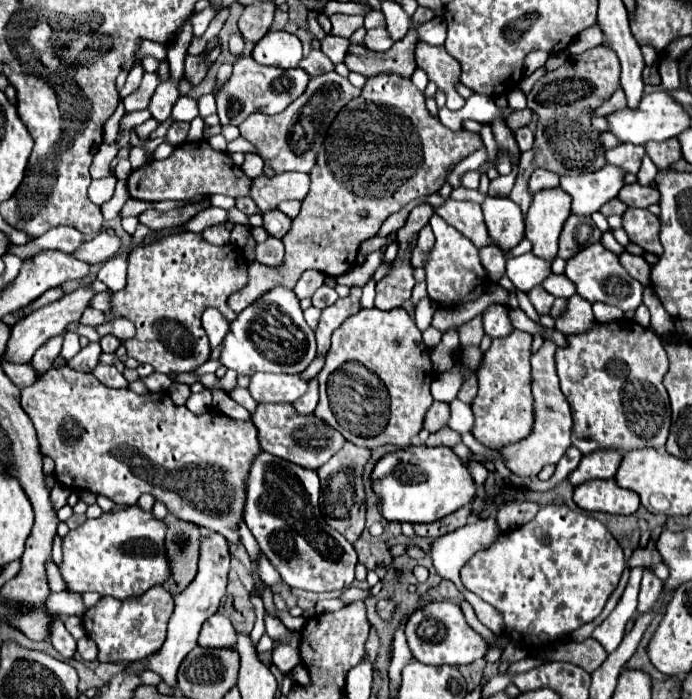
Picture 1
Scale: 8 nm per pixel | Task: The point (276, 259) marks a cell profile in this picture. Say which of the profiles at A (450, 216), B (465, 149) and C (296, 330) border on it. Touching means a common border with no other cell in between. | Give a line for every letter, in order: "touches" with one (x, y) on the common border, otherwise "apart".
A: apart
B: touches (275, 266)
C: apart

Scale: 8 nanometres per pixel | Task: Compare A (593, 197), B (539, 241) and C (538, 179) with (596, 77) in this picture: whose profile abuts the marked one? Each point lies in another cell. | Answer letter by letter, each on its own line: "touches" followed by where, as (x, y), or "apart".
A: touches (585, 173)
B: touches (529, 206)
C: touches (542, 168)

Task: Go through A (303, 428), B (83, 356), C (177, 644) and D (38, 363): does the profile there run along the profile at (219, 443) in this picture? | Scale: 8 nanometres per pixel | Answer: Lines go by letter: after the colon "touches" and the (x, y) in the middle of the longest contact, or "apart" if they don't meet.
A: touches (256, 434)
B: touches (77, 370)
C: touches (221, 535)
D: touches (45, 374)

